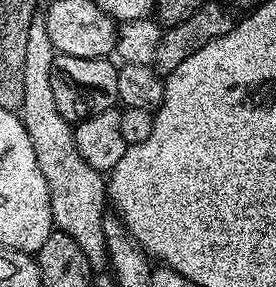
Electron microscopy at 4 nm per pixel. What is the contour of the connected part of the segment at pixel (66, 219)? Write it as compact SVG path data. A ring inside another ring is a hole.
M41 17L34 18L31 29L27 29L27 57L23 57L23 105L19 114L27 129L27 137L31 137L31 145L35 148L35 161L39 161L39 173L43 173L47 181L54 228L67 233L78 242L79 249L87 253L89 264L95 269L101 269L101 266L106 266L107 263L101 220L107 214L107 179L102 172L91 169L91 165L87 165L83 153L79 153L79 145L75 145L74 124L65 119L63 113L59 113L59 105L55 105L55 92L51 89L51 69L54 58L55 52L51 45L51 37L47 37L45 20Z

